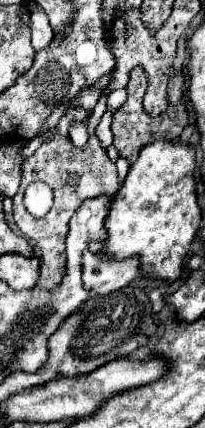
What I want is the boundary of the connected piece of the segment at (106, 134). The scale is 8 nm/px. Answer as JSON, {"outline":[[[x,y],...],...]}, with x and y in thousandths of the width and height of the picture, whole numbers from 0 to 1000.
{"outline":[[[527,257],[507,262],[478,299],[468,299],[468,318],[498,336],[498,346],[527,346],[546,336],[546,304],[537,304],[537,290],[546,290],[546,271],[556,271],[556,257]]]}

